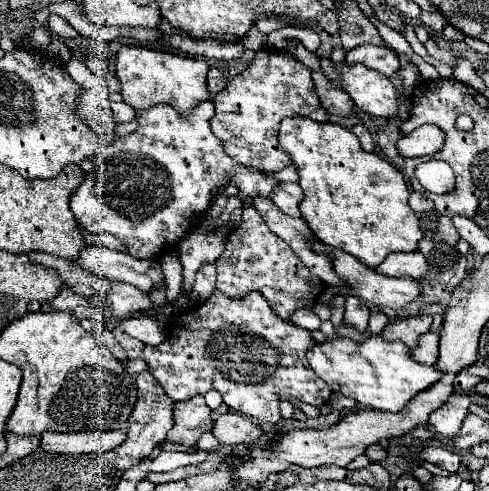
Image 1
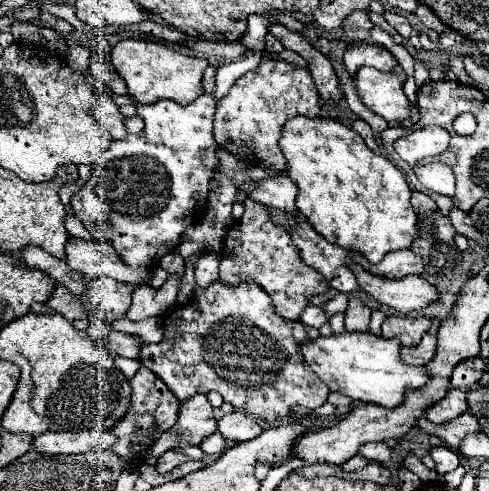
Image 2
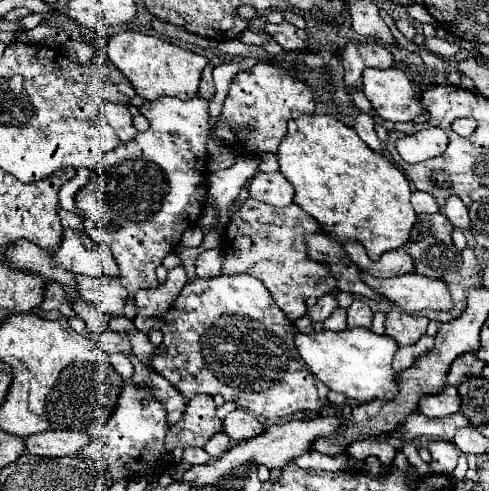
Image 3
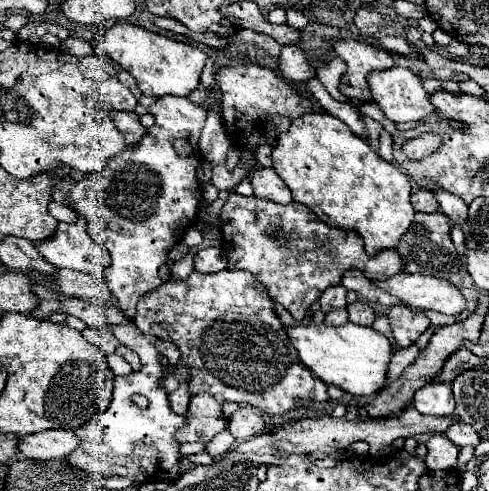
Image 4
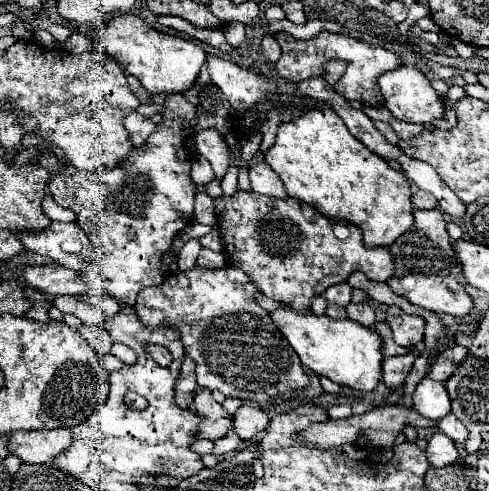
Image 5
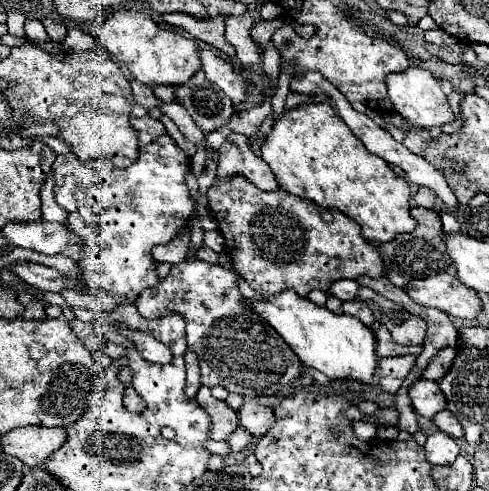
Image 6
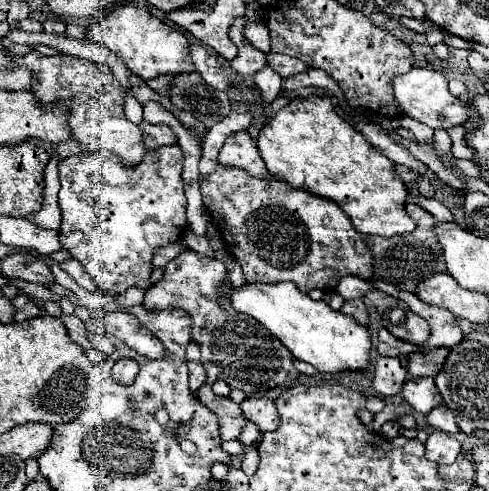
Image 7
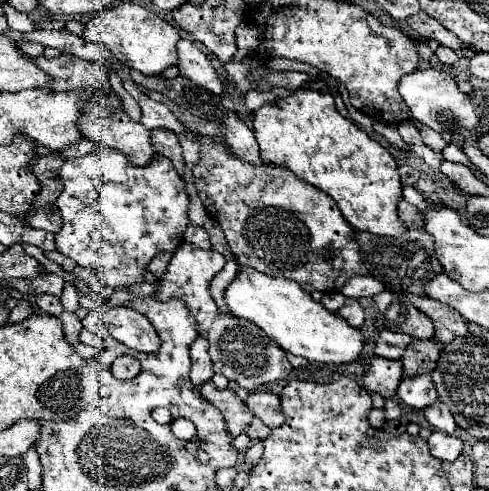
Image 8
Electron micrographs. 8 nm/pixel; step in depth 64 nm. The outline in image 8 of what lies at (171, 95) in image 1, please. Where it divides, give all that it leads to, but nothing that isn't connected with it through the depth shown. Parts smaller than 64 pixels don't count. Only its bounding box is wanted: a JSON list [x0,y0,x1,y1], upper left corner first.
[82,4,180,76]

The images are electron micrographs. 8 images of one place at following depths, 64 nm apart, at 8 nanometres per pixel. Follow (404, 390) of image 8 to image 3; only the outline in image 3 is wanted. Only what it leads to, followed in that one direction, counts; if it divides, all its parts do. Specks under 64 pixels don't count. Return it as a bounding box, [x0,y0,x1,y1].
[420,386,460,418]

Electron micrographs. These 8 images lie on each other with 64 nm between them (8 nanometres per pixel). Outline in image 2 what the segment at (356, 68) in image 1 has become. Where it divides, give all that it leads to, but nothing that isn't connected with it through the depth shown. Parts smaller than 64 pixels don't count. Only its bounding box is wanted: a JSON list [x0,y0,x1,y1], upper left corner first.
[352,66,410,120]

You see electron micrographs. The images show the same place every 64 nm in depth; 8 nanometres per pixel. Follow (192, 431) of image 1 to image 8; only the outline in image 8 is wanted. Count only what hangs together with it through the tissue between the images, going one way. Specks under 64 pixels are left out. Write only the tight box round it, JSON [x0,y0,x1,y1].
[200,380,252,436]

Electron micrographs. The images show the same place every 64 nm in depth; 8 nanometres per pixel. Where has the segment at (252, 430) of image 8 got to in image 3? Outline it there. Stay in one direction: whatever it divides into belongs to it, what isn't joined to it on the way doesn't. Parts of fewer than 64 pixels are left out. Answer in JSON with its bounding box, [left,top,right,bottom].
[204,432,230,458]

